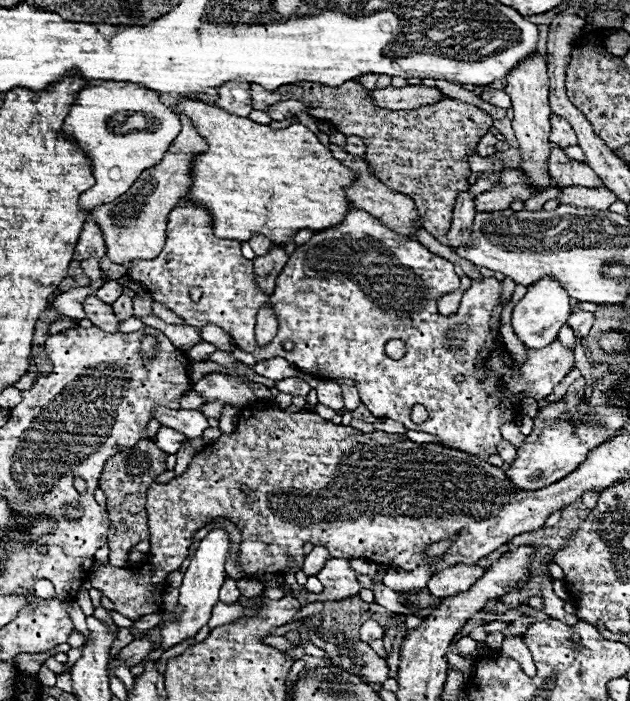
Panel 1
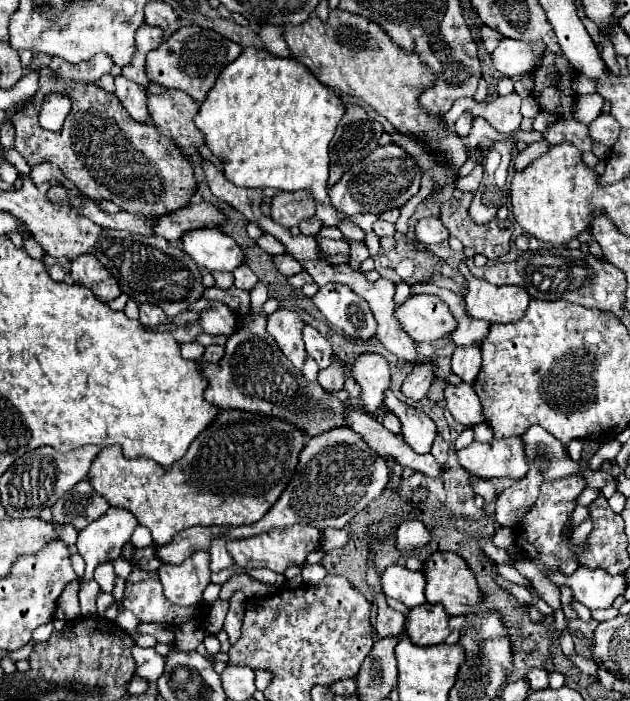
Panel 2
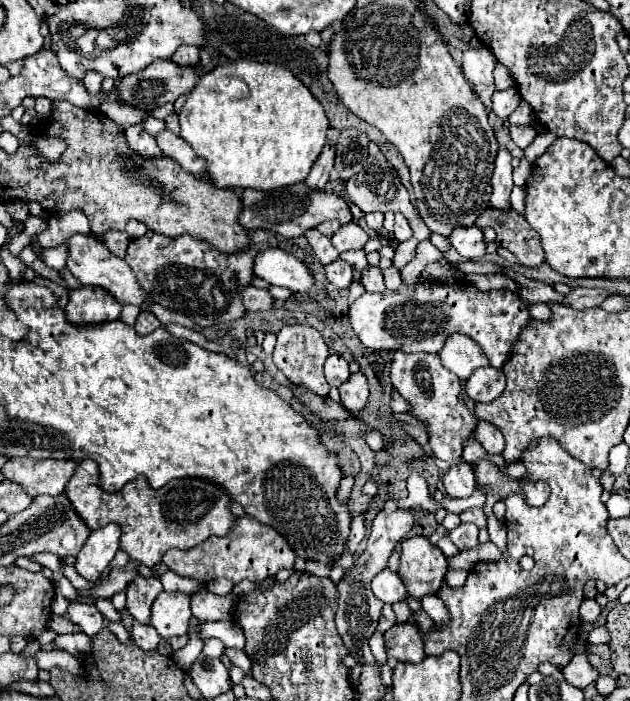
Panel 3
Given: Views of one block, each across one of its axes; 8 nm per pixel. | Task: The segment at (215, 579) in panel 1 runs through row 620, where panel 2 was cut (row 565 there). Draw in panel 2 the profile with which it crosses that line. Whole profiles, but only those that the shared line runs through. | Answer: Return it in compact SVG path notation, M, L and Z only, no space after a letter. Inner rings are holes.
M194 552L182 564L162 564L158 568L164 596L178 606L200 604L204 588L210 584L210 554Z

